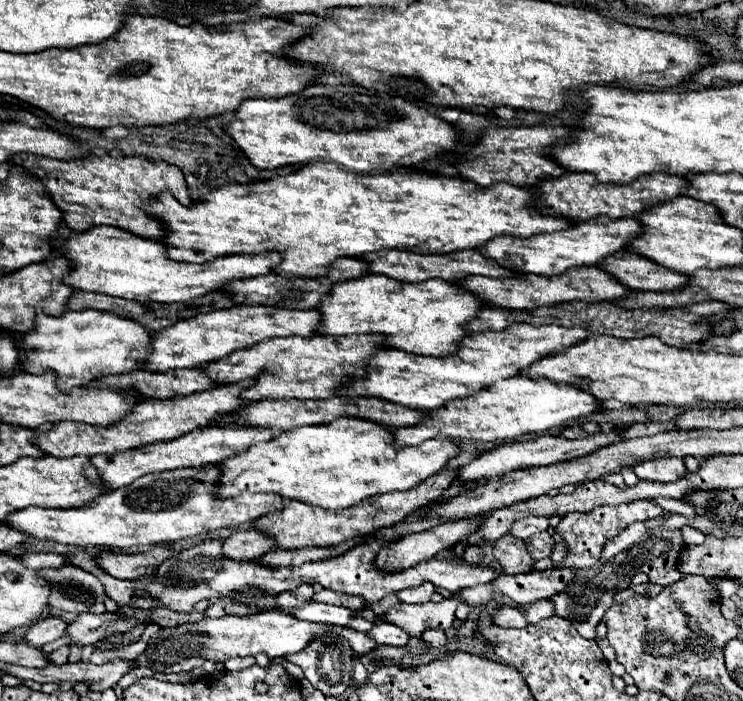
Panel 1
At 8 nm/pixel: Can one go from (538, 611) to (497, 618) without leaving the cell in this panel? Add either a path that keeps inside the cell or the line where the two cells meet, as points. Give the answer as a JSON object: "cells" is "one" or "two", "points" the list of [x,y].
{"cells":"two","points":[[515,605],[517,607],[517,610],[520,610],[524,614],[527,625]]}

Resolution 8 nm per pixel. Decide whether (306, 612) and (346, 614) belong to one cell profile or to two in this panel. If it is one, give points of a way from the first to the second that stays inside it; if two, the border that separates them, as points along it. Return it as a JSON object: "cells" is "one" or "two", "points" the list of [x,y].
{"cells":"one","points":[[334,616]]}

